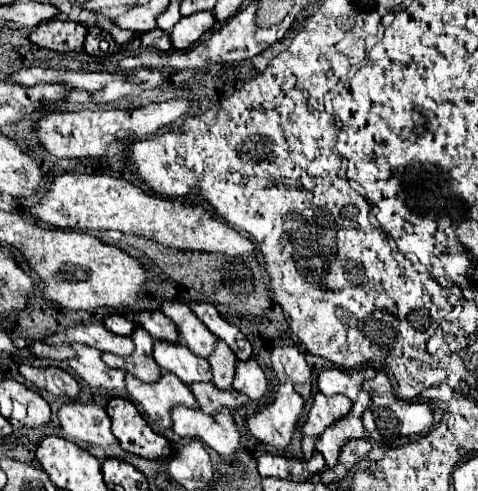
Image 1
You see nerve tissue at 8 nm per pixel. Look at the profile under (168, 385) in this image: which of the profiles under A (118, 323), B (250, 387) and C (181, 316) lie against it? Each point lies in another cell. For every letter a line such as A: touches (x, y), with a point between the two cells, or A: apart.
A: apart
B: apart
C: apart

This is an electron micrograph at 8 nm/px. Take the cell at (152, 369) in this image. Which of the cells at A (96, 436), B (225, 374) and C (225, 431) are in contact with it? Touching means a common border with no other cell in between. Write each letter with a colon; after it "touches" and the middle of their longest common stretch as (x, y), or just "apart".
A: apart
B: apart
C: apart

